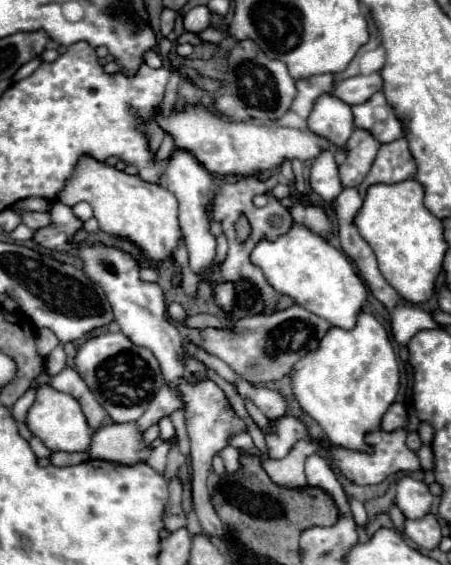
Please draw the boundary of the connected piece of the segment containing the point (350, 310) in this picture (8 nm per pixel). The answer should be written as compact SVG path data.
M294 221L288 233L276 239L260 239L250 253L250 261L262 269L266 281L280 295L292 297L298 305L324 317L334 327L352 329L356 325L356 315L362 311L368 291L352 269L350 259L324 237L308 231L308 227Z

